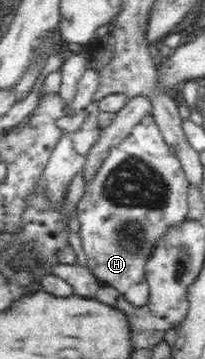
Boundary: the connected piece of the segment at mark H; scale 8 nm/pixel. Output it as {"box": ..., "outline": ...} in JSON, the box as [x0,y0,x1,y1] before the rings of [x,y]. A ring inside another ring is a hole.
{"box":[75,114,189,306],"outline":[[[149,114],[142,117],[131,133],[109,150],[104,164],[94,174],[89,185],[85,185],[84,196],[75,205],[89,271],[101,285],[114,287],[133,306],[145,306],[150,296],[145,279],[145,261],[152,255],[156,244],[163,239],[164,232],[187,219],[189,183],[184,167],[171,153],[171,147],[163,139],[155,118]]]}

